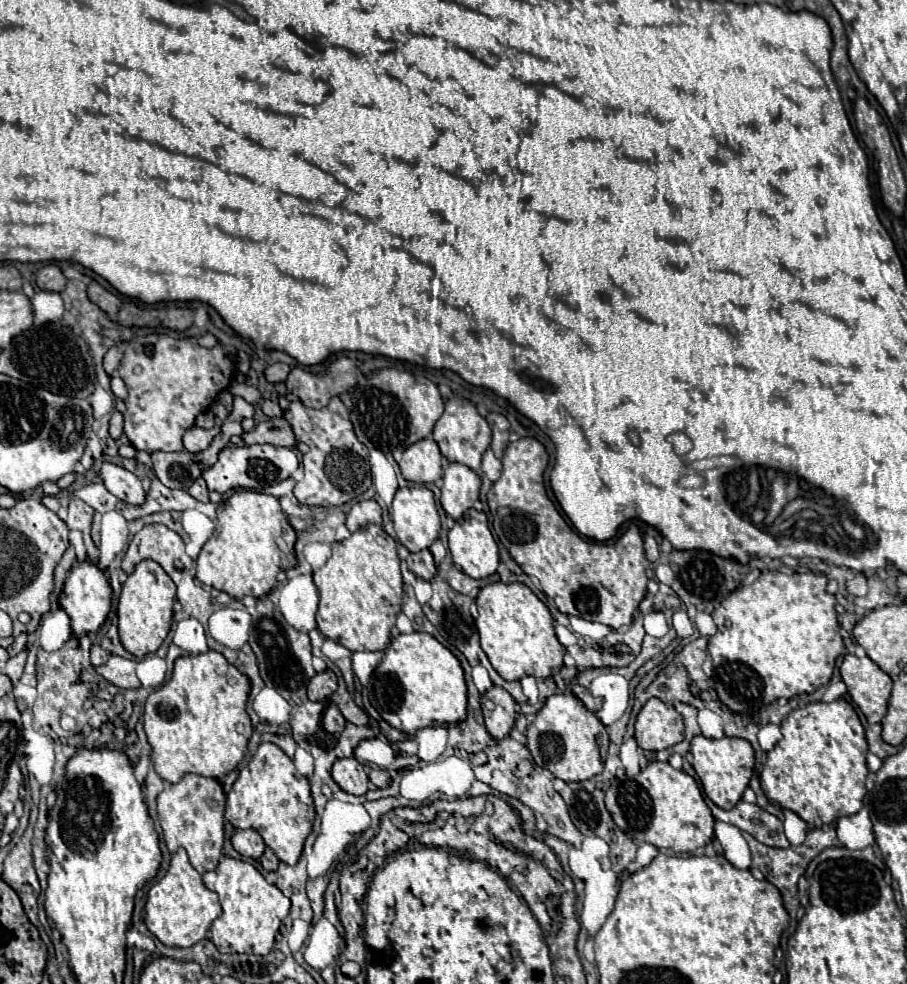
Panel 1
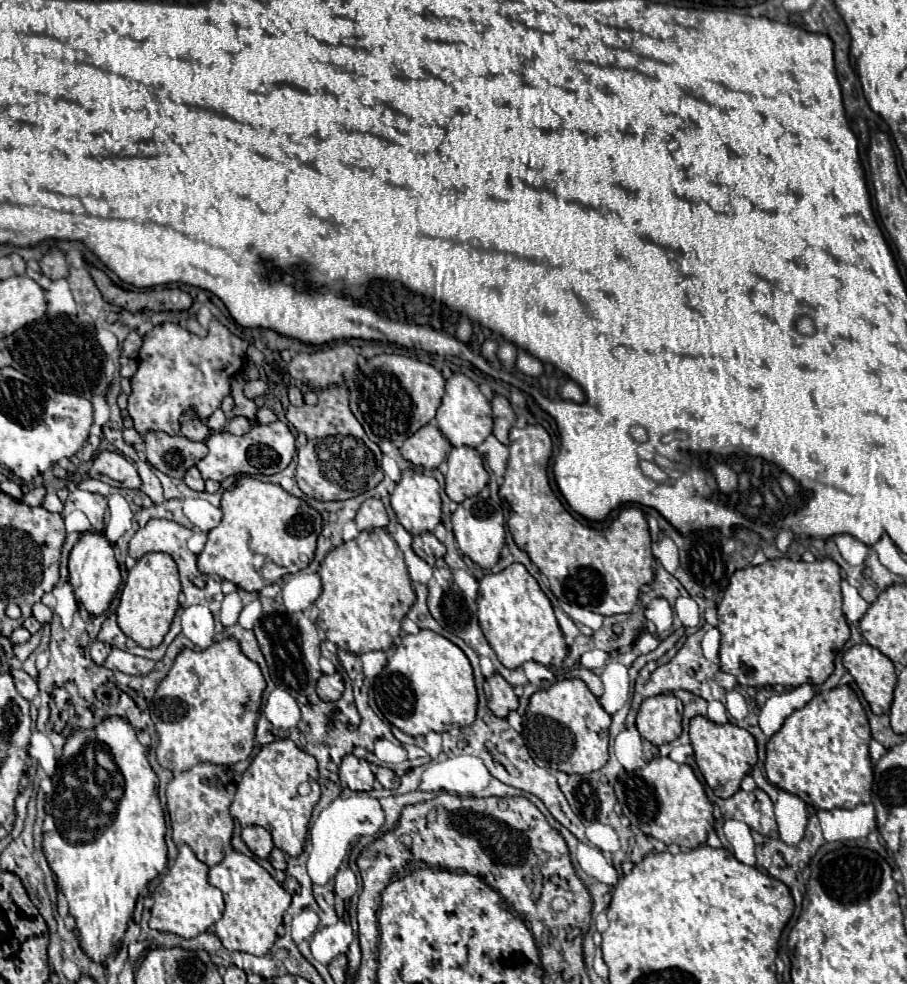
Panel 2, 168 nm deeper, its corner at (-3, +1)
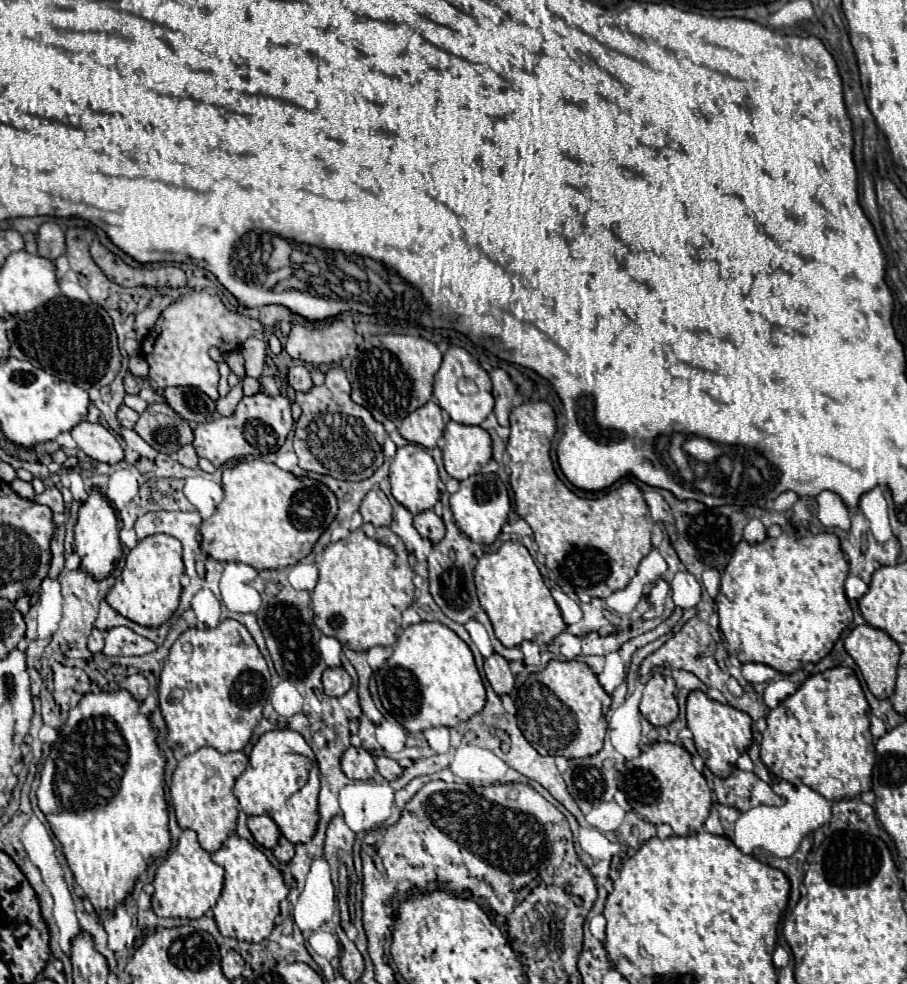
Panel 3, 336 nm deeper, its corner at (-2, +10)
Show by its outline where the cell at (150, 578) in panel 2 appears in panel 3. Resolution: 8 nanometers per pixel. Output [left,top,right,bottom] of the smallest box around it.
[107,534,185,628]

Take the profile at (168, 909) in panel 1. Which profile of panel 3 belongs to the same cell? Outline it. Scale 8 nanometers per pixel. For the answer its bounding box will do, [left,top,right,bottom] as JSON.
[153,830,223,918]

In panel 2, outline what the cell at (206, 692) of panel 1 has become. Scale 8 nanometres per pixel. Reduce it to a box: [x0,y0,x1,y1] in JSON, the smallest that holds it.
[150,639,266,773]

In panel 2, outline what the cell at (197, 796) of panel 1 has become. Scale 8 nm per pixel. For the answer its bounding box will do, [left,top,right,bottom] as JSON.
[166,763,234,867]

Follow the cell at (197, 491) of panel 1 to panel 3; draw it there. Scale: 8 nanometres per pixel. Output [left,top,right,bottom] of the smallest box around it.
[175,444,197,468]

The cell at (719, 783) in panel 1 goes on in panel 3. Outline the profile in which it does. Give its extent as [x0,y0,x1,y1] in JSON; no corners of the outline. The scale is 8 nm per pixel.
[687,690,751,778]

